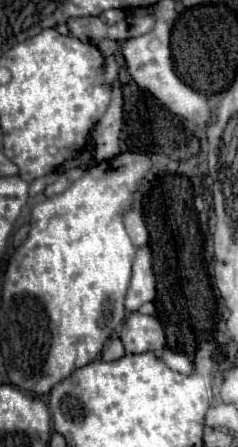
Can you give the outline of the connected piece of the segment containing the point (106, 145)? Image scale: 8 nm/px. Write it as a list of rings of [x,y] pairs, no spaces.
[[[117,90],[111,100],[111,108],[95,124],[91,134],[91,138],[95,140],[97,162],[115,158],[115,154],[119,154],[119,130],[121,130],[121,92]]]

